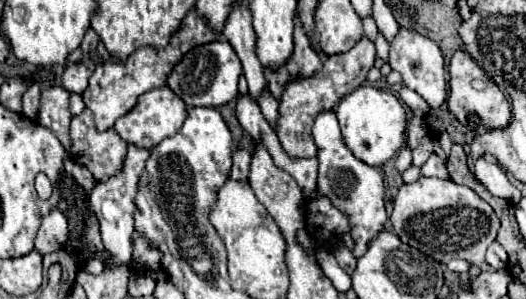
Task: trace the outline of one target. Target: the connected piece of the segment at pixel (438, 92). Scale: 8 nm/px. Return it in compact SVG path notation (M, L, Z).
M401 28L399 34L397 34L397 38L391 42L389 64L391 64L393 70L401 72L405 86L409 86L409 88L415 90L417 94L421 94L433 110L439 108L439 106L445 102L445 98L447 98L445 62L443 62L443 56L441 56L439 46L437 46L433 40L429 40L429 38L425 38L425 36L419 36L419 34L413 32L413 30Z

